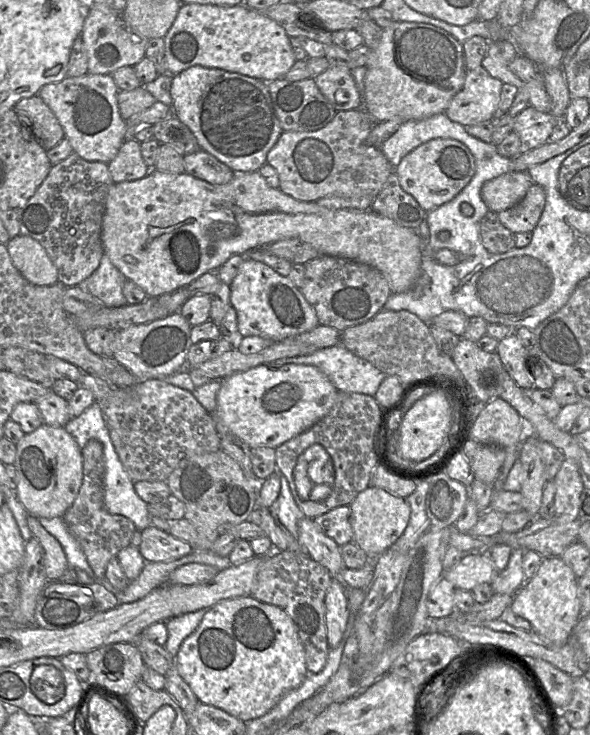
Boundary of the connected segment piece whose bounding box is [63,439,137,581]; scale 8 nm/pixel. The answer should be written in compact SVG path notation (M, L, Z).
M90 440L82 449L83 481L72 506L63 516L69 532L80 544L97 581L106 579L105 573L109 561L131 545L137 530L133 521L123 515L109 513L104 505L103 477L105 472L103 445L98 440Z

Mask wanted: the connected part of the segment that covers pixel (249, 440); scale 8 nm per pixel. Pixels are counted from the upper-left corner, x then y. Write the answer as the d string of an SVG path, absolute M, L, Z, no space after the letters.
M290 363L269 367L261 364L222 379L216 398L217 406L211 414L218 434L232 433L251 449L259 446L276 449L320 421L332 408L337 393L329 378L314 366Z

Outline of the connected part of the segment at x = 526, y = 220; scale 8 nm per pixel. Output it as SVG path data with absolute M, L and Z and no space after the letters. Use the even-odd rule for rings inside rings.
M532 183L525 197L515 206L497 213L499 221L512 233L532 232L541 217L546 201L544 189Z

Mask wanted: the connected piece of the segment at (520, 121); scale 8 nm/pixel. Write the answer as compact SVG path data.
M526 107L514 117L513 131L520 138L520 153L526 153L549 140L554 127L560 120L550 113Z

